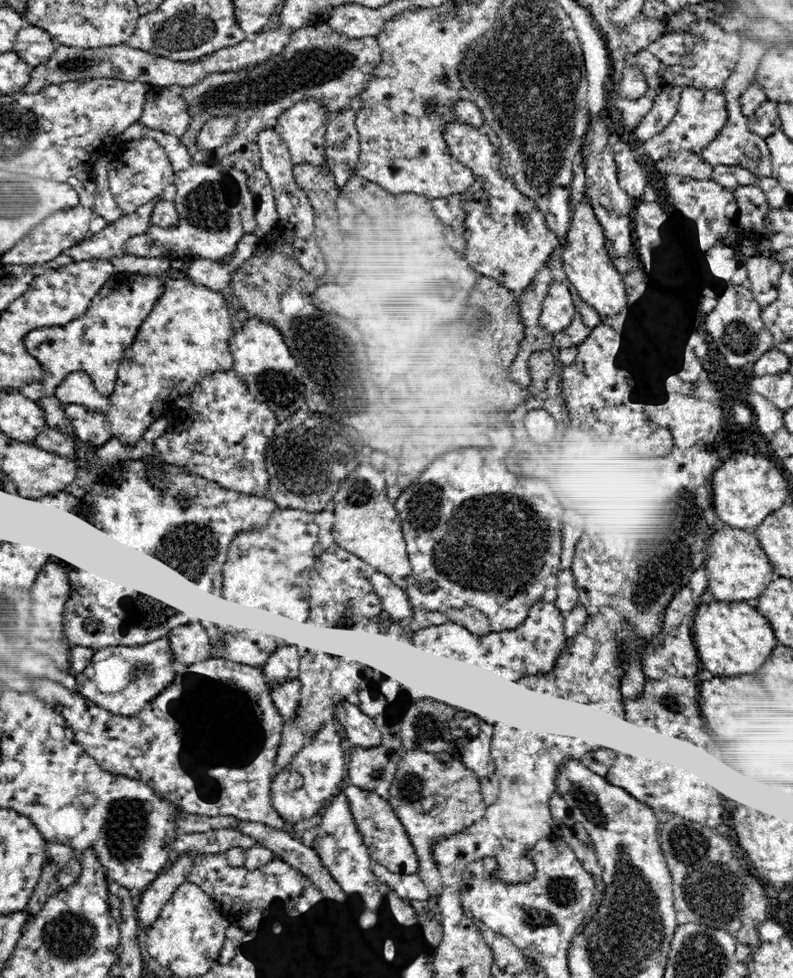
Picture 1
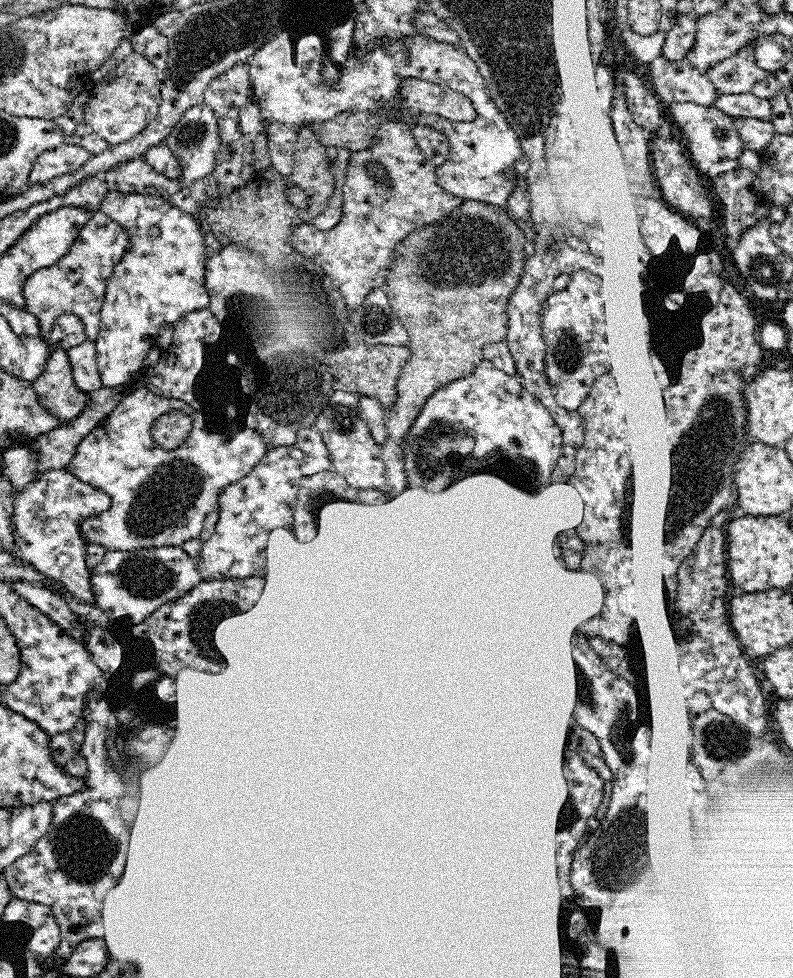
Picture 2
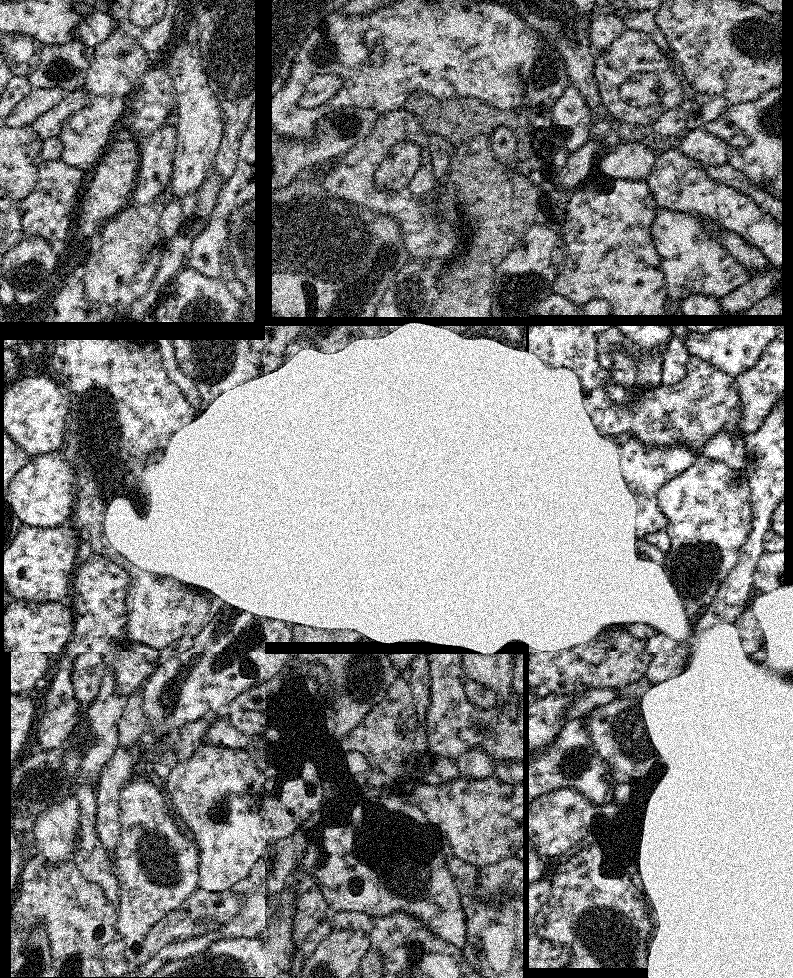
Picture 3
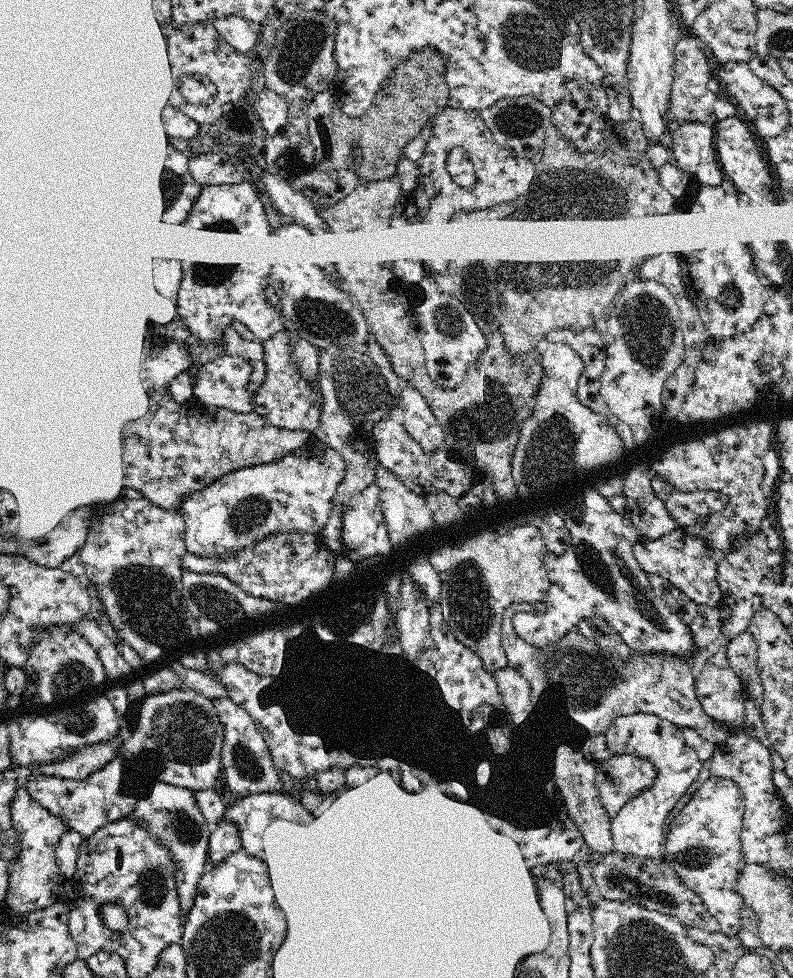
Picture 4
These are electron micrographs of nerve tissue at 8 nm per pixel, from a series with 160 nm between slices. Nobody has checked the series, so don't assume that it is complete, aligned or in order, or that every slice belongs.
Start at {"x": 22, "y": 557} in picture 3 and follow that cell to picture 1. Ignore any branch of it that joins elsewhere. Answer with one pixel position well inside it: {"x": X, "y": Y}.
{"x": 732, "y": 638}

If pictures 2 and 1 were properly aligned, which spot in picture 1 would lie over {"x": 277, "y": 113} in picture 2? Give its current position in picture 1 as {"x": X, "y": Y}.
{"x": 295, "y": 176}

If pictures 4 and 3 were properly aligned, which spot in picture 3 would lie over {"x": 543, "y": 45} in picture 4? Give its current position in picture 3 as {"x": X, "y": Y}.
{"x": 310, "y": 44}

